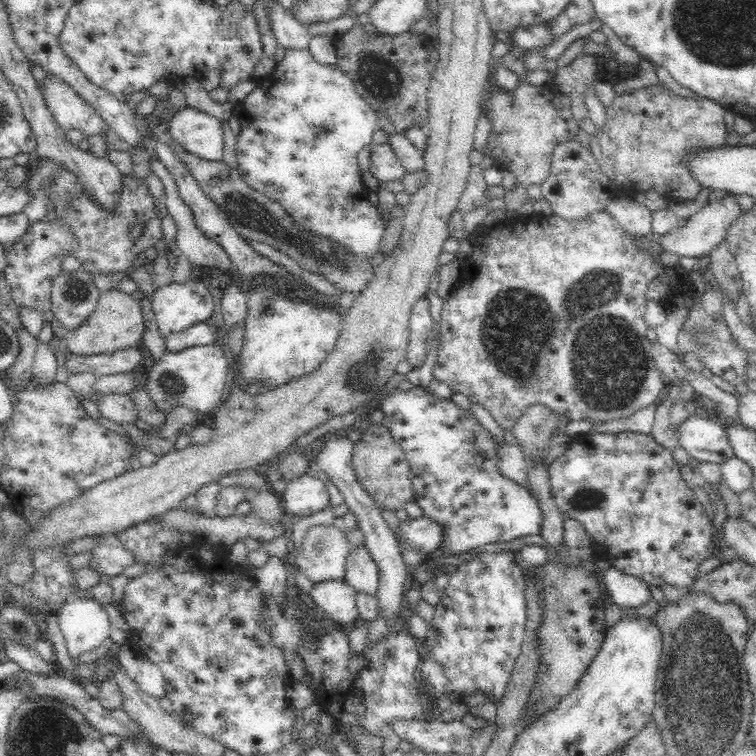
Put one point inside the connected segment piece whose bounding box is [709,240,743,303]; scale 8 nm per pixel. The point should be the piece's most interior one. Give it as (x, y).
(724, 268)

